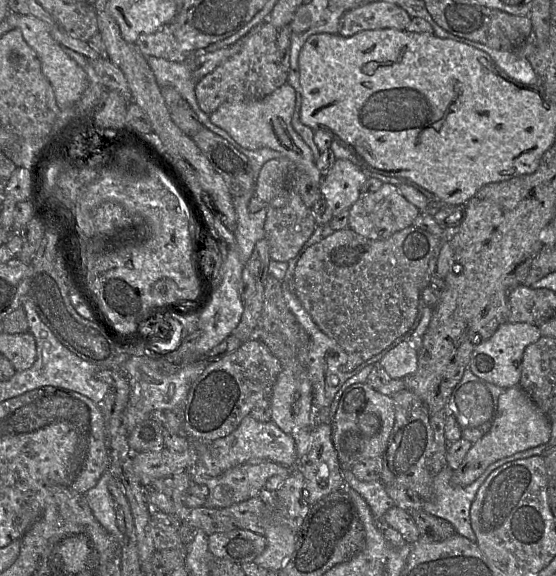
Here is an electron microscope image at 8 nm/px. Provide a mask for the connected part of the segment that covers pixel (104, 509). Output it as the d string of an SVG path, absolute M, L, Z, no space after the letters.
M106 470L97 484L84 495L95 519L111 536L122 544L124 534L117 527L115 513L115 506L120 507L109 491L109 480L110 474Z

